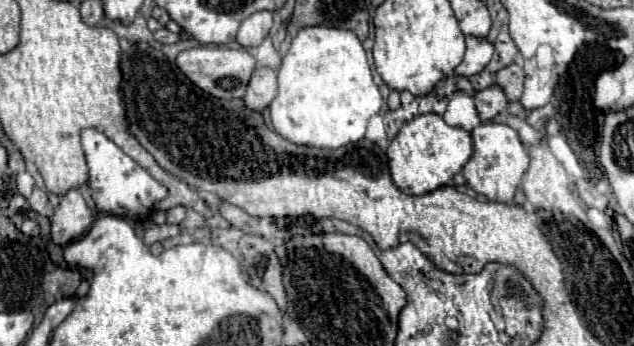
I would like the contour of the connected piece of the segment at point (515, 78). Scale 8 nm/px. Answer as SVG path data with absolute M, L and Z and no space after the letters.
M511 63L497 73L497 85L505 91L509 101L519 101L523 93L523 79L523 69L517 63Z

